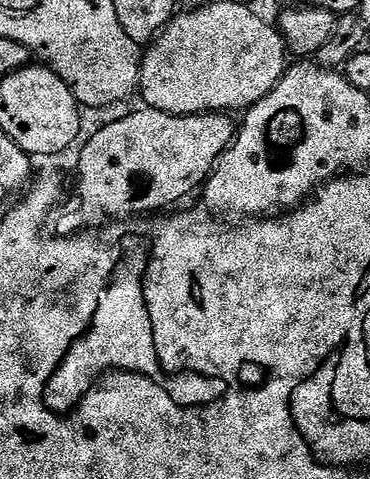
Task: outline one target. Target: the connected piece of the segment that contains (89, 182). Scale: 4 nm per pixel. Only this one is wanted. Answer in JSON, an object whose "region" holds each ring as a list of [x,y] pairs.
{"region":[[[141,106],[138,112],[129,112],[126,116],[121,116],[118,120],[113,120],[110,124],[105,124],[85,145],[80,145],[81,153],[77,156],[77,201],[62,214],[57,220],[56,235],[71,236],[80,233],[86,227],[85,220],[101,220],[104,216],[113,216],[109,218],[131,218],[136,214],[155,214],[160,210],[167,210],[171,204],[177,203],[184,196],[189,196],[193,191],[200,189],[205,181],[209,179],[209,171],[215,166],[215,162],[223,154],[223,150],[229,147],[233,137],[237,135],[238,125],[233,124],[233,120],[228,111],[199,112],[196,115],[173,116],[170,112],[155,110],[148,106]]]}

